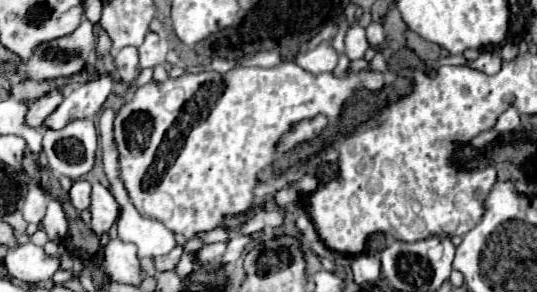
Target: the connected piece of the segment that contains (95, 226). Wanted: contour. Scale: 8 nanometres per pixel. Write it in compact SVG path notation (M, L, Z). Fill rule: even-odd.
M94 183L92 187L92 205L90 205L90 213L92 213L92 231L96 235L102 235L104 231L110 231L110 227L116 223L116 217L118 217L118 203L116 199L112 197L112 193L100 185L100 183Z

